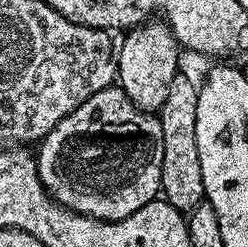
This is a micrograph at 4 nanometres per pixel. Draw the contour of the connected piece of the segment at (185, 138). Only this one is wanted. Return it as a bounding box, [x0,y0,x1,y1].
[157,71,205,215]

